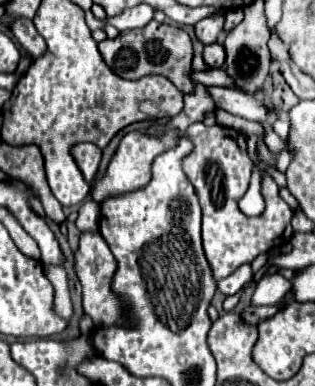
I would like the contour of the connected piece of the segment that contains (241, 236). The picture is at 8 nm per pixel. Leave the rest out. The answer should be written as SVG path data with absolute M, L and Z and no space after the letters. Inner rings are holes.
M198 122L188 130L194 142L194 154L184 160L184 172L194 184L202 206L202 246L216 280L226 278L242 264L250 264L258 254L274 246L284 246L292 238L292 210L280 198L274 180L264 174L264 200L266 210L260 218L248 218L240 212L238 200L246 194L252 174L252 160L246 152L246 138L222 126L204 126ZM242 142L242 148L238 146Z

